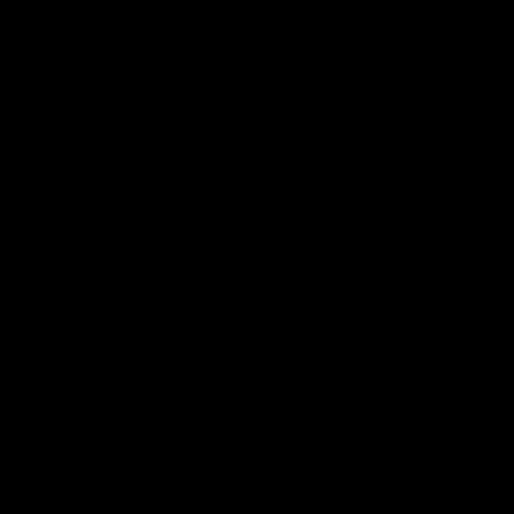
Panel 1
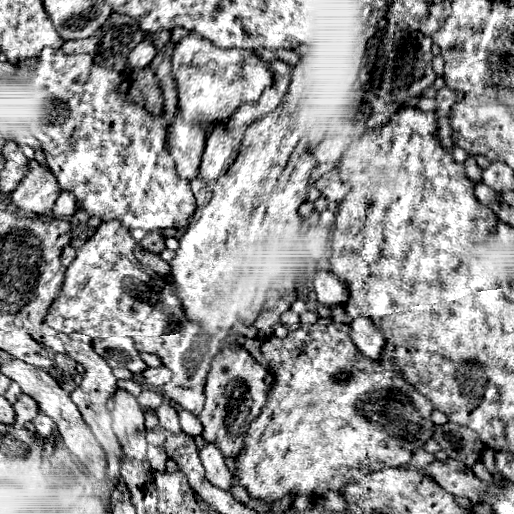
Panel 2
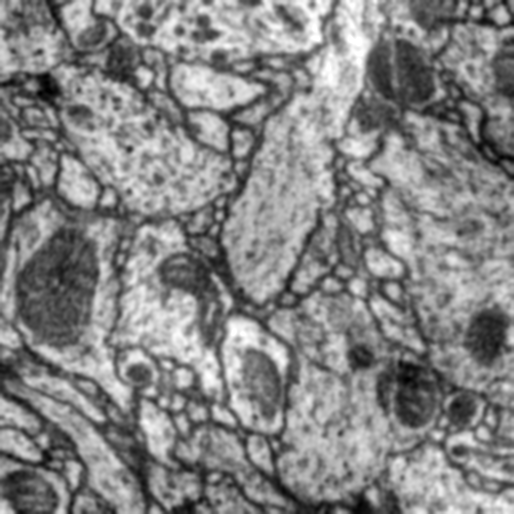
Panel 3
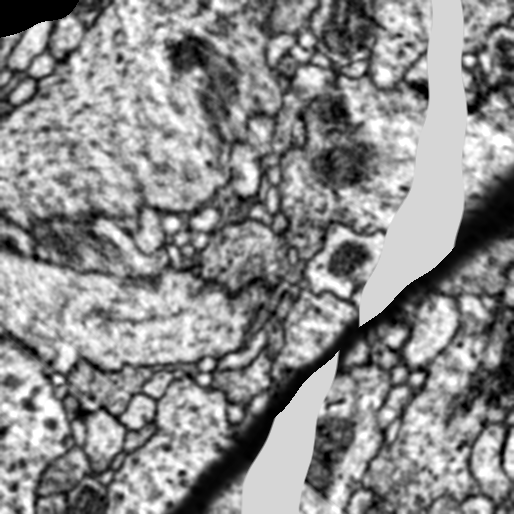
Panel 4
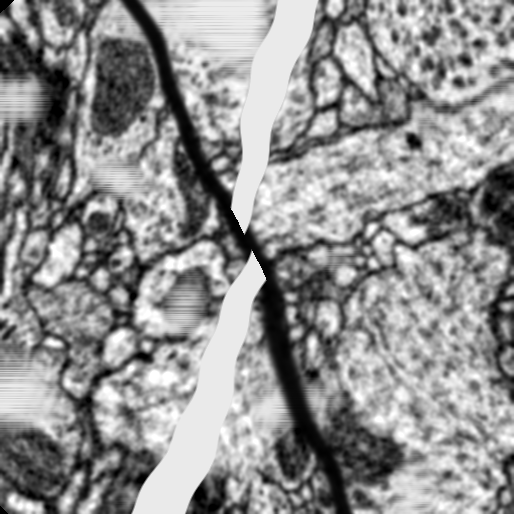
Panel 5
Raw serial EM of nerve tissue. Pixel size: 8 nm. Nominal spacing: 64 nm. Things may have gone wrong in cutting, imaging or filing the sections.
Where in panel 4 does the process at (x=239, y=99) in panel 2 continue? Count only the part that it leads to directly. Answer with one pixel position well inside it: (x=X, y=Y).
(x=104, y=441)

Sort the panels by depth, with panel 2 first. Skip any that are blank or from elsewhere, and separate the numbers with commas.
2, 3, 5, 4

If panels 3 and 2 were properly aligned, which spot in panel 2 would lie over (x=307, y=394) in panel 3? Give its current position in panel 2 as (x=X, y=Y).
(x=278, y=408)

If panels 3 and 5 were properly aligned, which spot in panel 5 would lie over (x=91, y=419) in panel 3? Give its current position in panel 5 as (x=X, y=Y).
(x=24, y=216)

